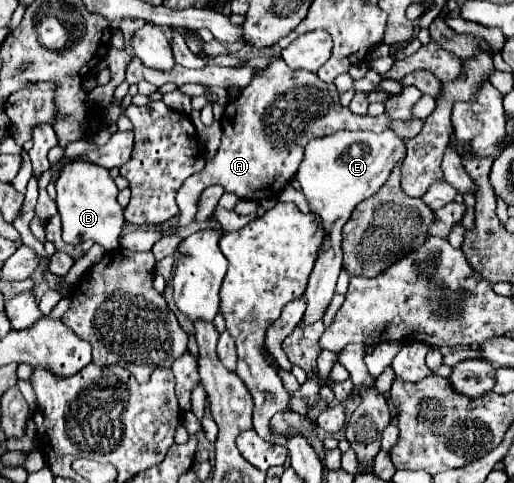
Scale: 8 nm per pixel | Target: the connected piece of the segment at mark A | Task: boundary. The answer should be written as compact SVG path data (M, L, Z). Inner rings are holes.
M272 56L270 60L272 60L270 66L266 70L260 70L258 76L250 82L250 86L244 88L234 102L226 104L226 112L220 120L222 144L214 160L208 162L202 172L190 176L182 184L176 196L180 208L176 226L167 231L144 231L142 228L137 228L120 237L121 248L132 252L150 251L154 243L162 237L171 235L174 230L194 222L200 194L212 184L222 184L226 192L234 192L244 200L274 198L284 188L284 184L288 184L290 178L298 172L304 148L312 138L328 136L338 130L382 132L386 130L386 126L394 126L394 132L398 132L398 136L402 138L414 138L424 126L422 120L390 122L386 114L374 118L356 116L338 102L338 90L334 84L322 82L316 74L308 70L290 70L280 56ZM232 106L234 106L234 116L232 116Z

